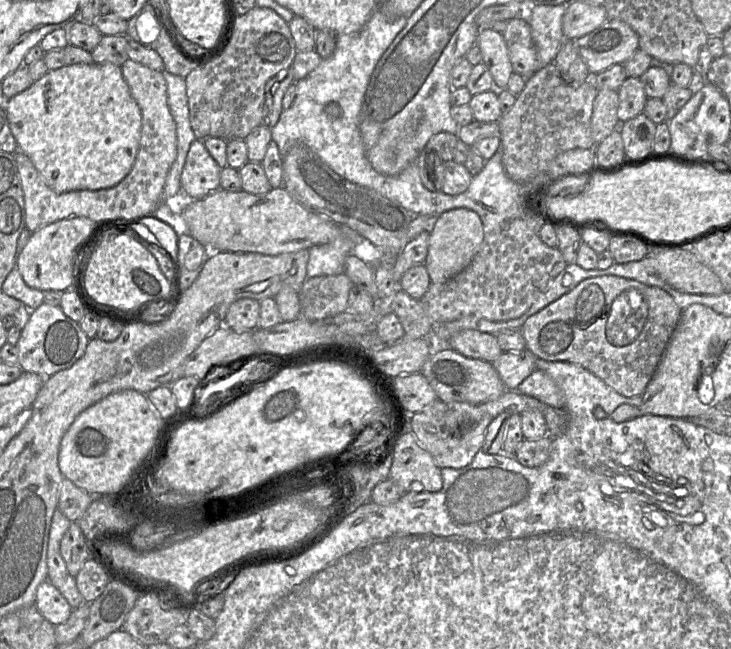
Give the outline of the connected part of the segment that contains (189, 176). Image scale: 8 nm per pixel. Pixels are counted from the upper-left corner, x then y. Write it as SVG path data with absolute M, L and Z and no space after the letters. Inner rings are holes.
M195 139L188 150L185 164L180 176L183 198L178 200L196 200L220 189L221 168L207 151L203 140Z

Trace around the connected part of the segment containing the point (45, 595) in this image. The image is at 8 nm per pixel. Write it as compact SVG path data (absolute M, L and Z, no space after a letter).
M49 580L43 581L37 588L35 606L52 625L64 623L73 608Z

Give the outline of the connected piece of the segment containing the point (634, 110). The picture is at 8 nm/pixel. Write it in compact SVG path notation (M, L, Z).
M627 77L618 89L618 118L621 123L642 113L648 99L644 87L637 77Z

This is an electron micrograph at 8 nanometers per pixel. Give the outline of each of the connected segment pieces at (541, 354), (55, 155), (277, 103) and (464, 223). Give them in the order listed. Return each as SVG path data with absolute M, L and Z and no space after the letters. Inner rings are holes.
M600 276L581 281L521 326L526 349L543 360L578 364L619 394L640 396L652 379L682 310L664 290L638 281Z
M76 63L65 65L55 70L48 70L40 79L34 81L22 92L6 99L4 105L11 132L17 142L18 150L25 153L34 164L46 185L57 193L76 190L101 190L117 185L130 172L138 152L140 131L142 125L141 110L132 97L129 87L123 77L121 66L113 63Z
M292 65L270 79L265 87L265 104L262 124L269 128L276 125L283 111L282 100L288 87L294 82Z
M456 208L439 215L432 226L423 263L431 283L445 283L463 271L478 253L484 239L483 225L472 210Z

